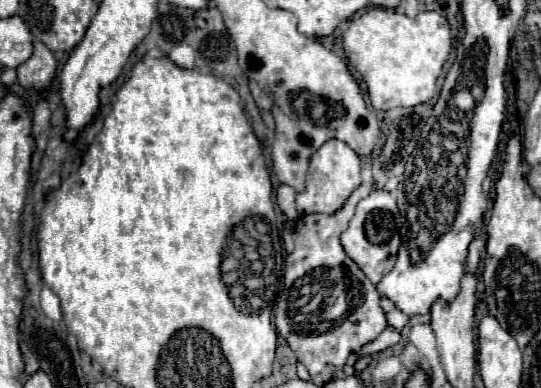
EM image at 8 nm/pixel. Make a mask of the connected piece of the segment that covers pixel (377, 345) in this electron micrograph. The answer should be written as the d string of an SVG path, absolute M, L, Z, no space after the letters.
M385 328L377 340L373 340L371 344L365 344L365 346L361 346L361 348L359 348L357 358L361 360L361 358L365 358L365 356L377 354L377 352L381 352L381 350L385 350L385 348L389 348L389 346L397 344L397 342L399 342L399 338L401 338L401 336L399 336L399 332L395 332L393 328Z

